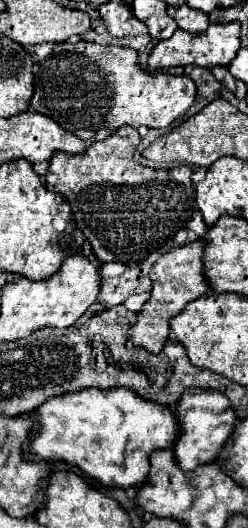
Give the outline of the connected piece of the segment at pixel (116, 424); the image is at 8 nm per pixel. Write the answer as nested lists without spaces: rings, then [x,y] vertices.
[[[86,388],[50,398],[34,410],[38,430],[32,430],[28,454],[40,462],[66,462],[78,466],[88,478],[108,488],[130,488],[146,480],[152,450],[170,448],[178,434],[174,412],[138,398],[132,390]]]

